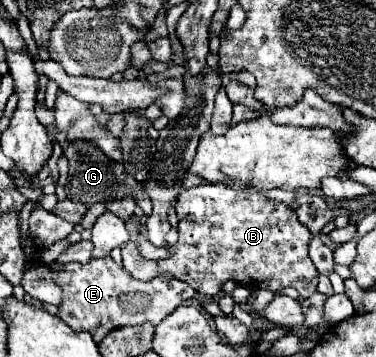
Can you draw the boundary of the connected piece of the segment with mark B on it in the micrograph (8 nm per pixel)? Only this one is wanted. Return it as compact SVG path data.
M219 181L219 183L201 183L193 189L185 189L177 199L177 213L179 213L179 241L171 247L171 257L165 261L147 261L139 253L138 226L140 219L131 216L125 221L131 239L121 247L123 253L123 267L135 277L135 279L153 279L159 273L173 273L177 279L189 283L197 293L215 297L219 295L219 287L233 279L235 283L241 283L249 289L269 289L273 293L279 291L279 287L295 287L303 299L311 297L317 287L317 269L313 261L307 255L307 247L311 241L311 233L305 225L297 221L297 215L283 205L281 201L269 199L265 191L257 191L253 187L241 187L233 189L231 185Z

